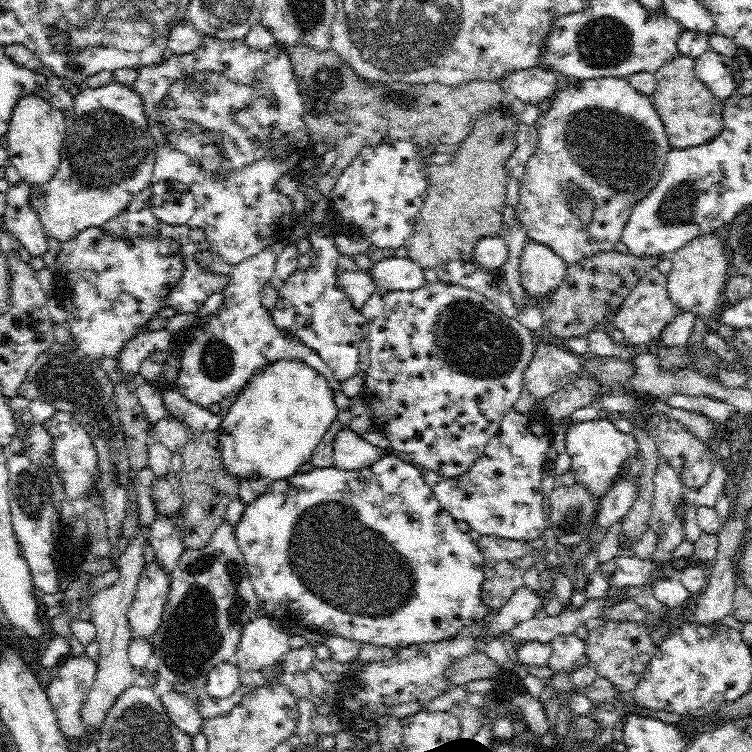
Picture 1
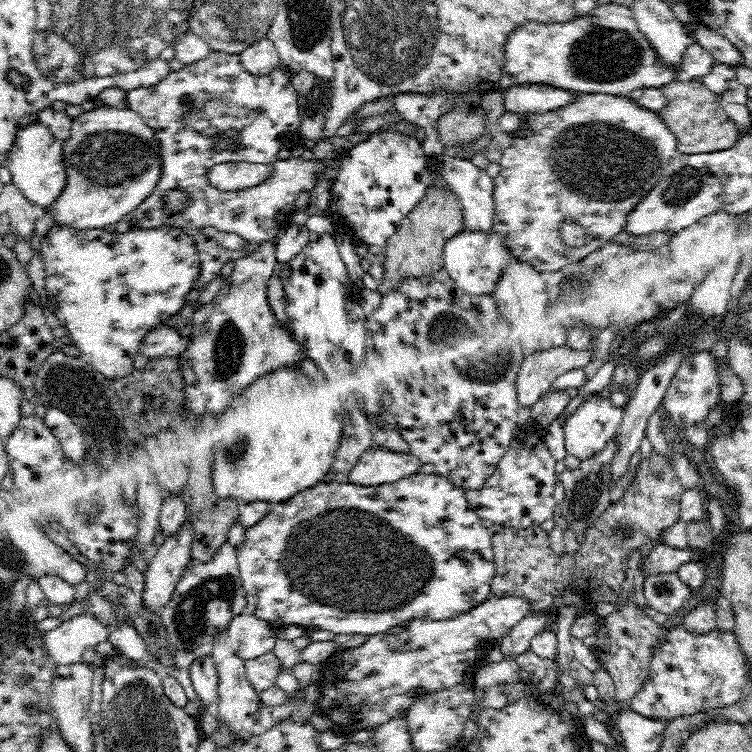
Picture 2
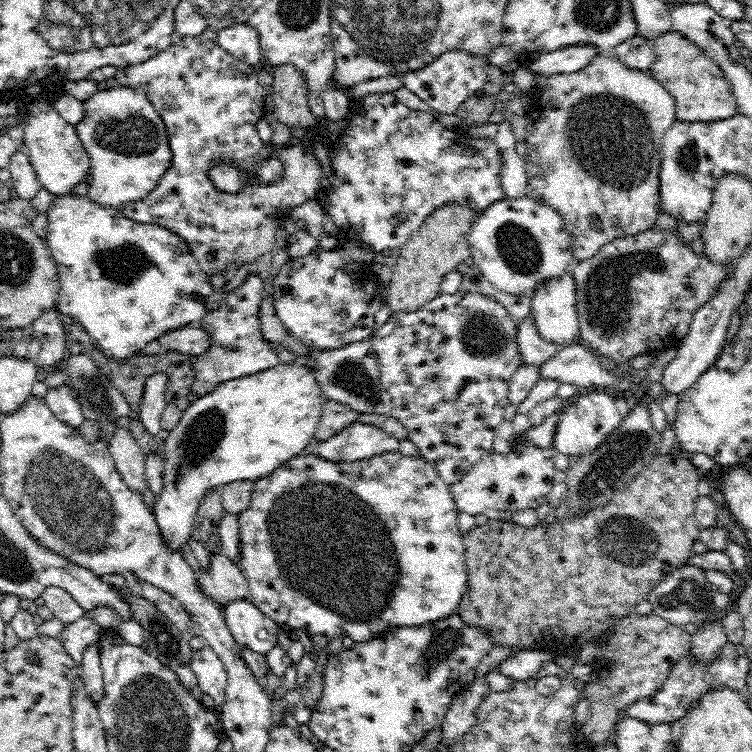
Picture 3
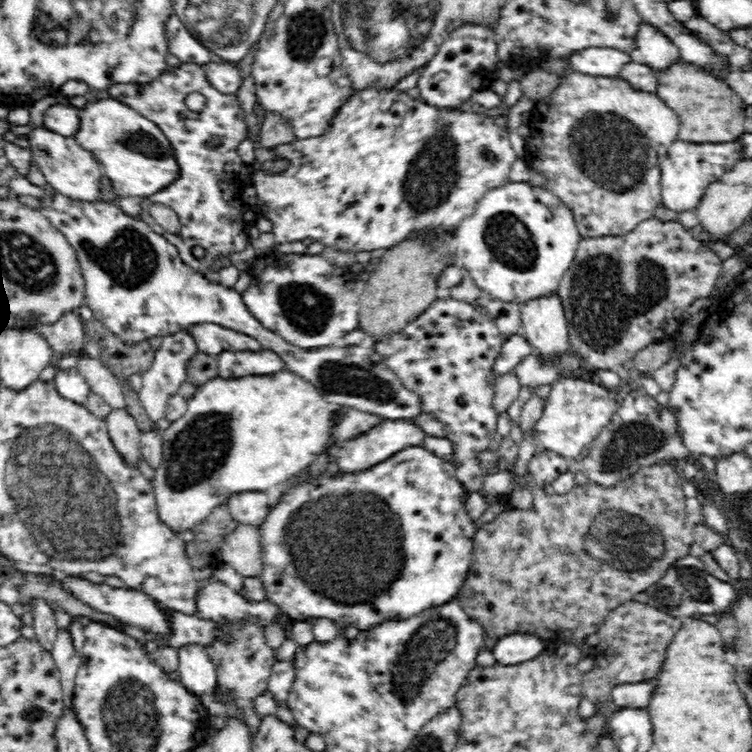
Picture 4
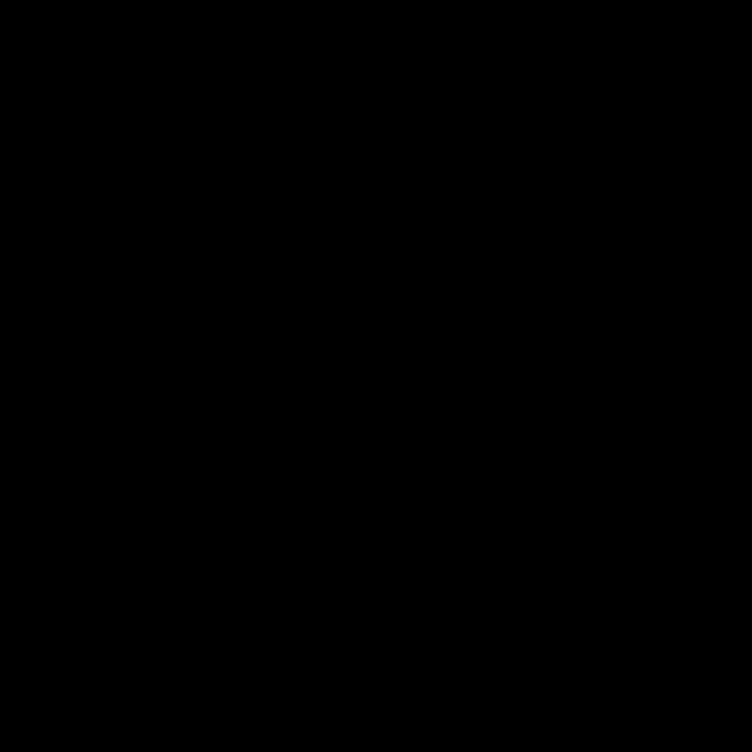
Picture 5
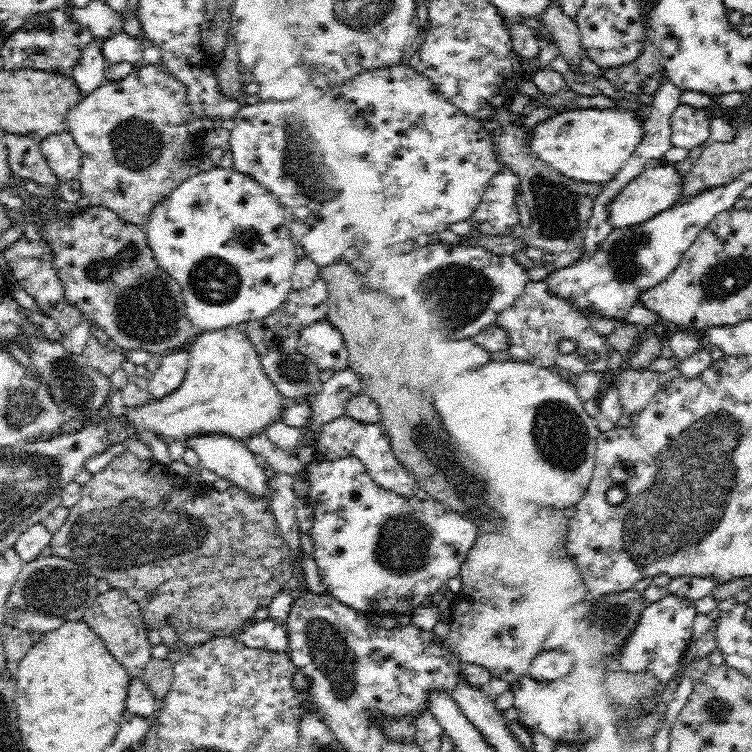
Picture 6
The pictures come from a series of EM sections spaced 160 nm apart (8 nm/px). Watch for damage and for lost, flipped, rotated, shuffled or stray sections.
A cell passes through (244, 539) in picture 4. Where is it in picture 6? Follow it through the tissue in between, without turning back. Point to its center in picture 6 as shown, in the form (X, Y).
(496, 620)

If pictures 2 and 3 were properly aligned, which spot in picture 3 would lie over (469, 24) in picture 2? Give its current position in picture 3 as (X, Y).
(478, 6)

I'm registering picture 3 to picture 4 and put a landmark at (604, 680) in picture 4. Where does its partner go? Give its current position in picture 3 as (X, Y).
(607, 694)

